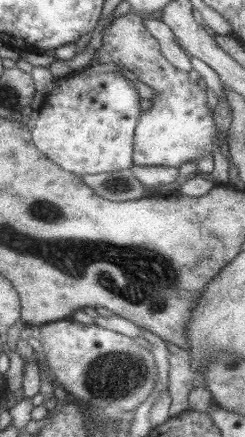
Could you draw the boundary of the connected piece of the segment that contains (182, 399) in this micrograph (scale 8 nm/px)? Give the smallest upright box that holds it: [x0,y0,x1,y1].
[167,354,205,418]

